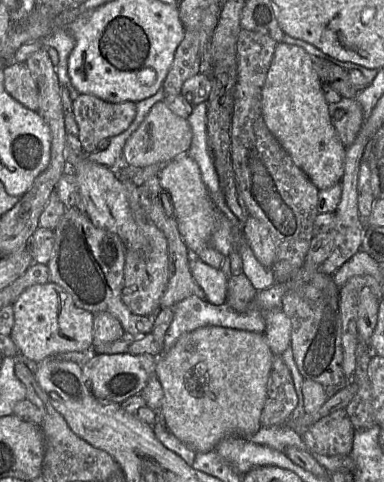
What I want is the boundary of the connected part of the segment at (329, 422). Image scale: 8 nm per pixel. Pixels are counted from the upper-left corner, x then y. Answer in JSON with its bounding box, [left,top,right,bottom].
[302,408,355,456]

